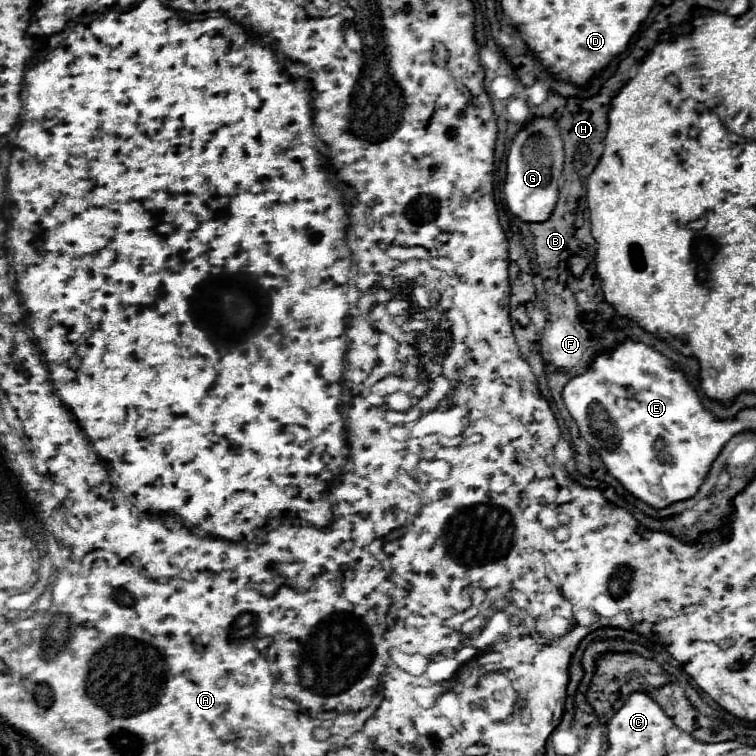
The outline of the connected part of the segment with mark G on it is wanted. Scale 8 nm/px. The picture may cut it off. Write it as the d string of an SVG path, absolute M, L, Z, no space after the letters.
M534 119L512 141L508 151L508 177L504 185L506 205L512 215L526 223L544 223L558 203L558 179L564 165L564 147L554 119Z

